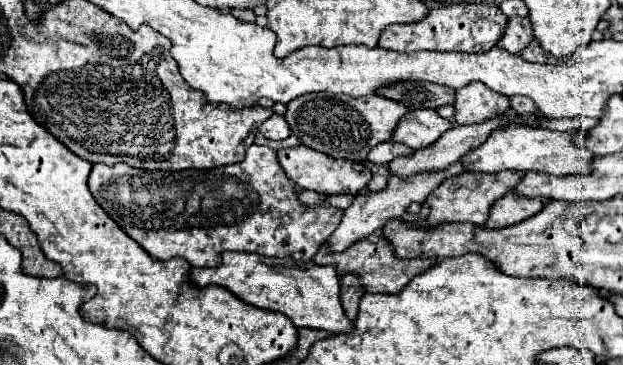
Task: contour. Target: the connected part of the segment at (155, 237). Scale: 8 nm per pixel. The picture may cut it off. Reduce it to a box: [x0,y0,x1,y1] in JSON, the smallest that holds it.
[90,145,342,267]

